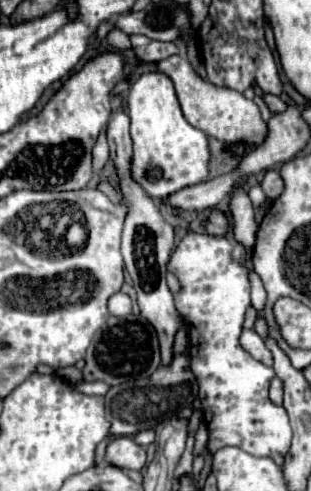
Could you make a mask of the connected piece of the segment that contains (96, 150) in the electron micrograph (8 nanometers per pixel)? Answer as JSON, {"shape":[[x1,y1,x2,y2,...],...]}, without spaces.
{"shape":[[103,129,93,147,93,169,99,171,107,161,109,161,109,145,107,145,107,133]]}

